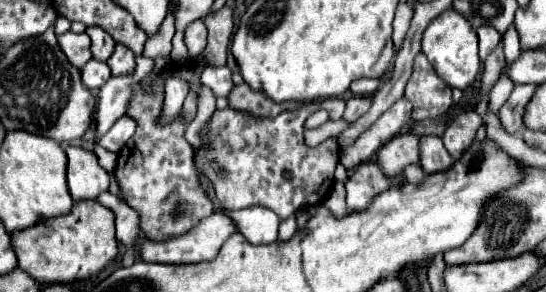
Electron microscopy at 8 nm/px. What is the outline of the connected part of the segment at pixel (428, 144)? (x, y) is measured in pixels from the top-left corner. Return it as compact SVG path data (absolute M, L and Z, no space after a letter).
M423 136L421 138L421 166L423 166L425 174L443 172L453 166L453 160L439 136Z

